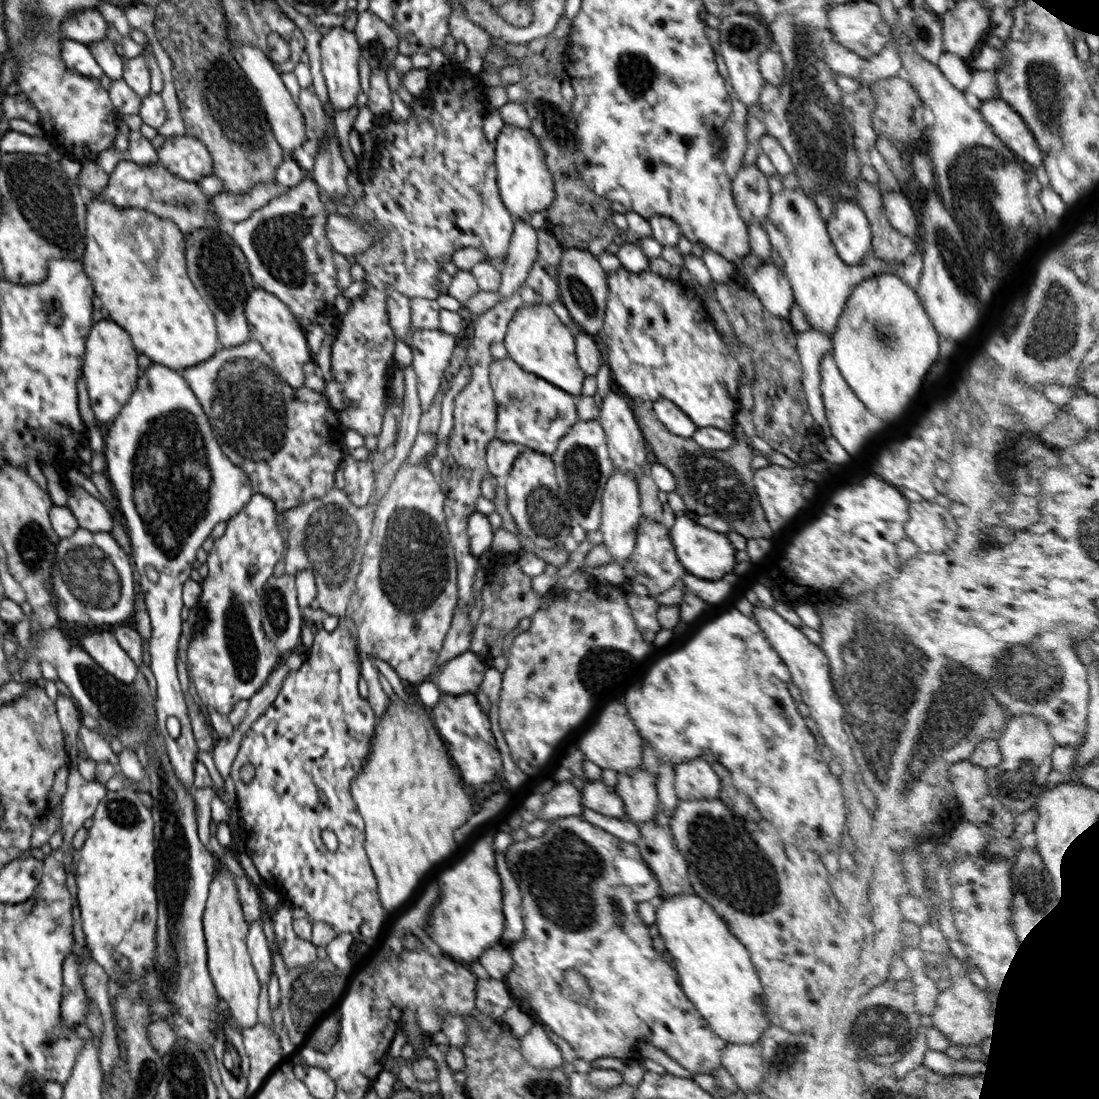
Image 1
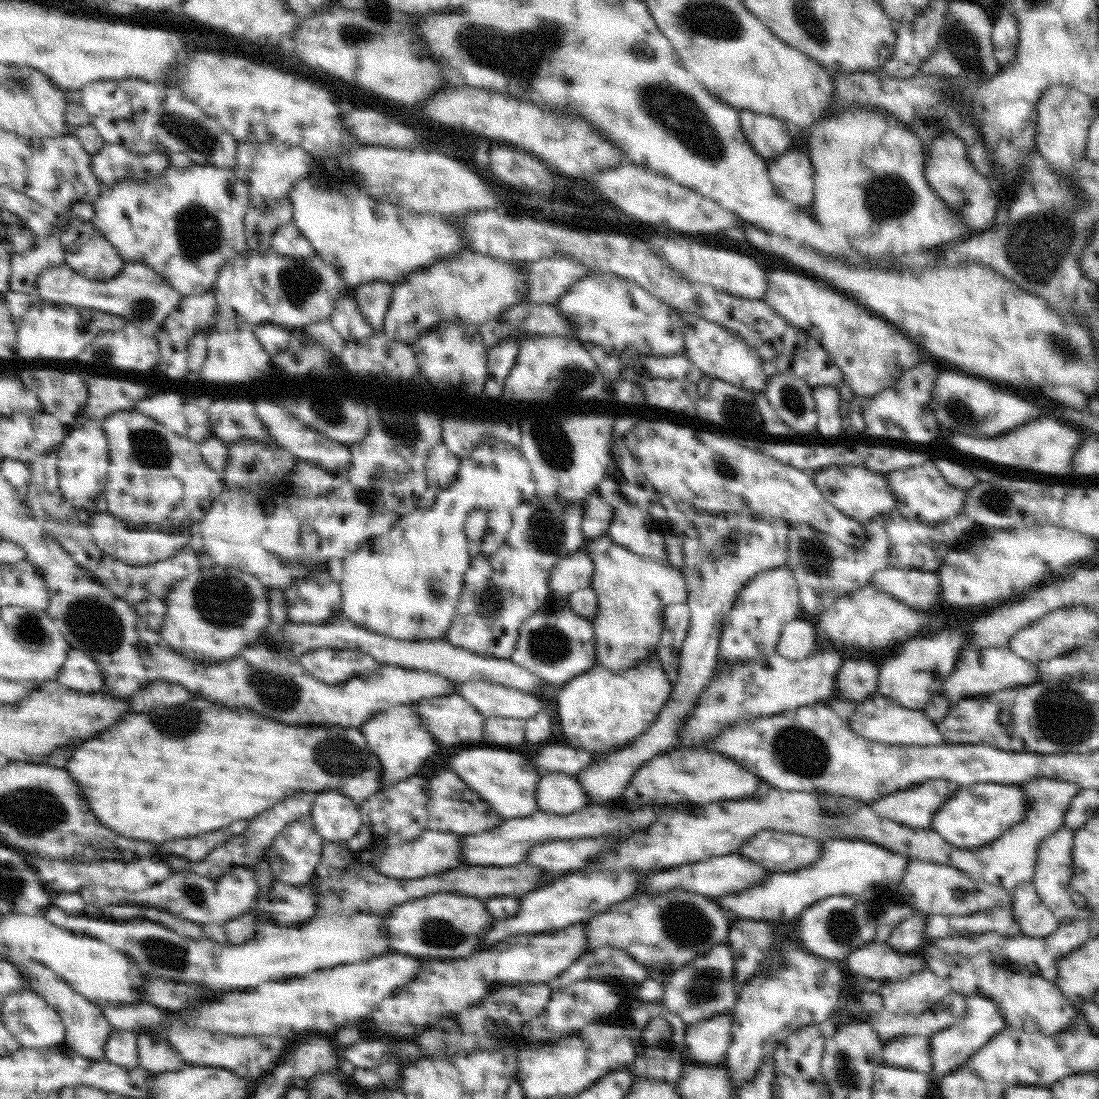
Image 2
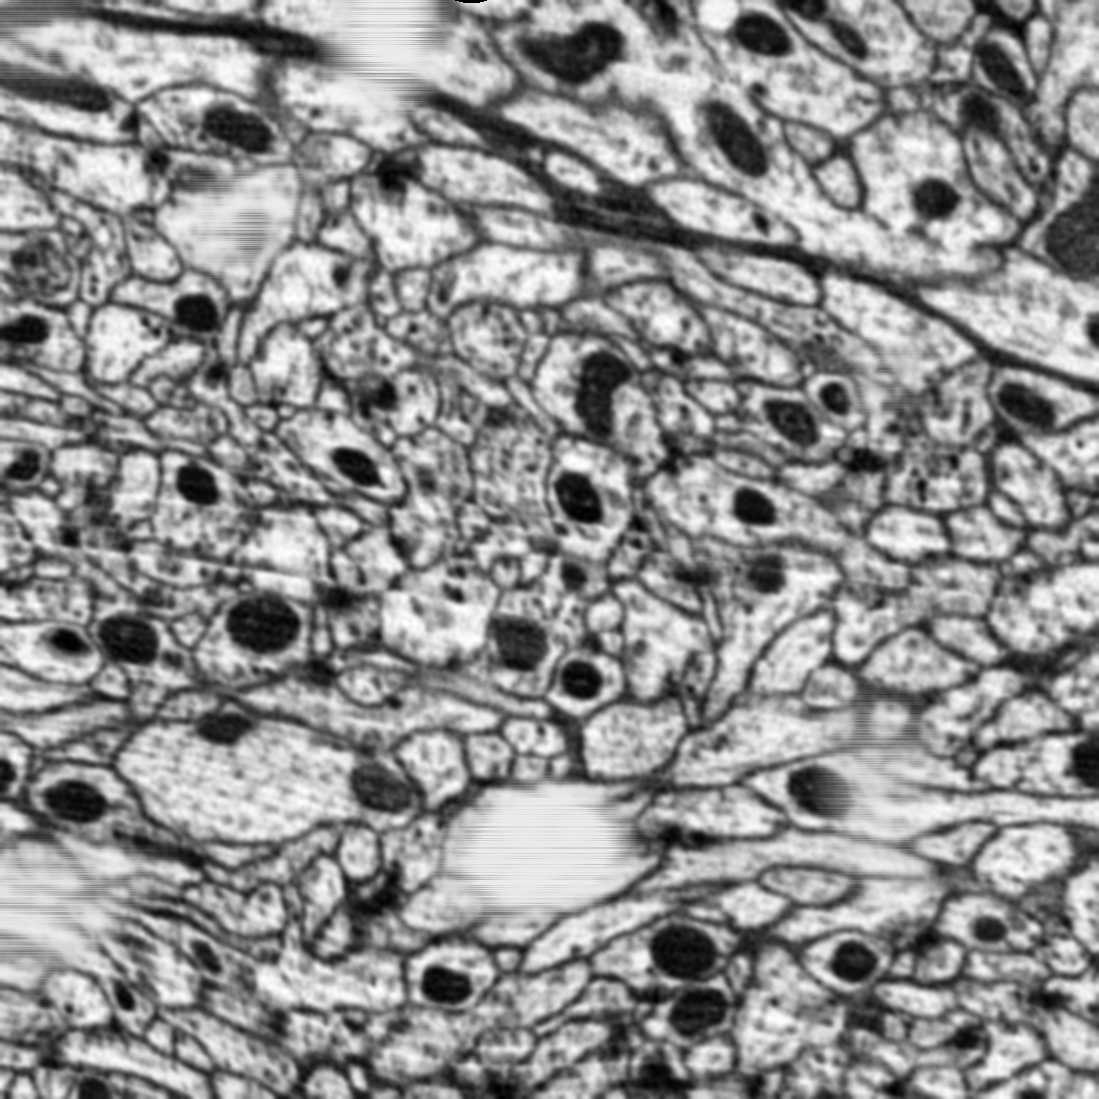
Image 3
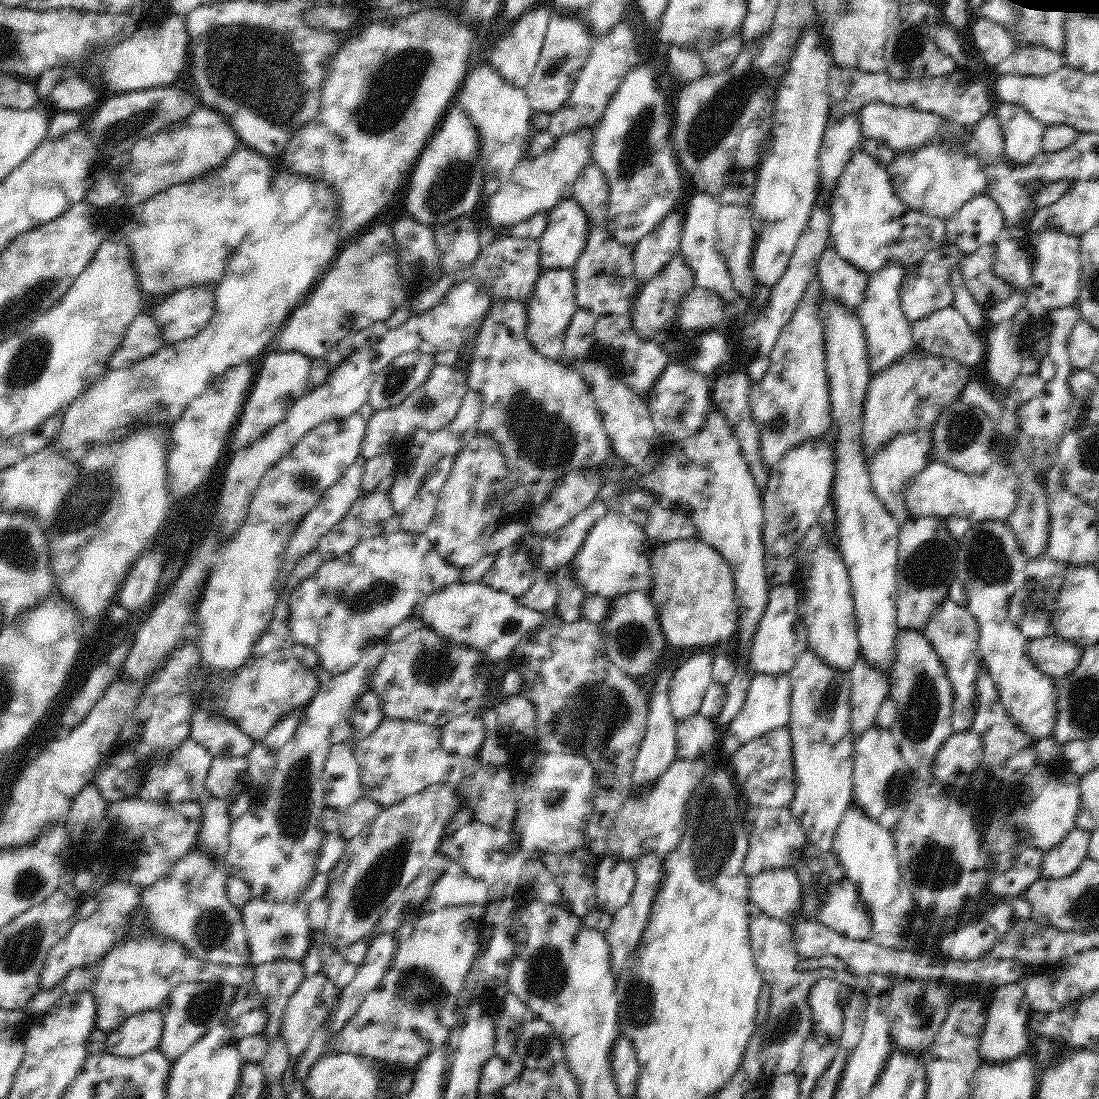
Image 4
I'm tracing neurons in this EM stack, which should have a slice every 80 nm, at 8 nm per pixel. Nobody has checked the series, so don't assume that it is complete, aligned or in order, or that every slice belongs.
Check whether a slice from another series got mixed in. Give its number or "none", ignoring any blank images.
1

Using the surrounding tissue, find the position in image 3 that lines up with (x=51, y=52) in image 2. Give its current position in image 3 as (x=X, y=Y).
(x=110, y=64)

